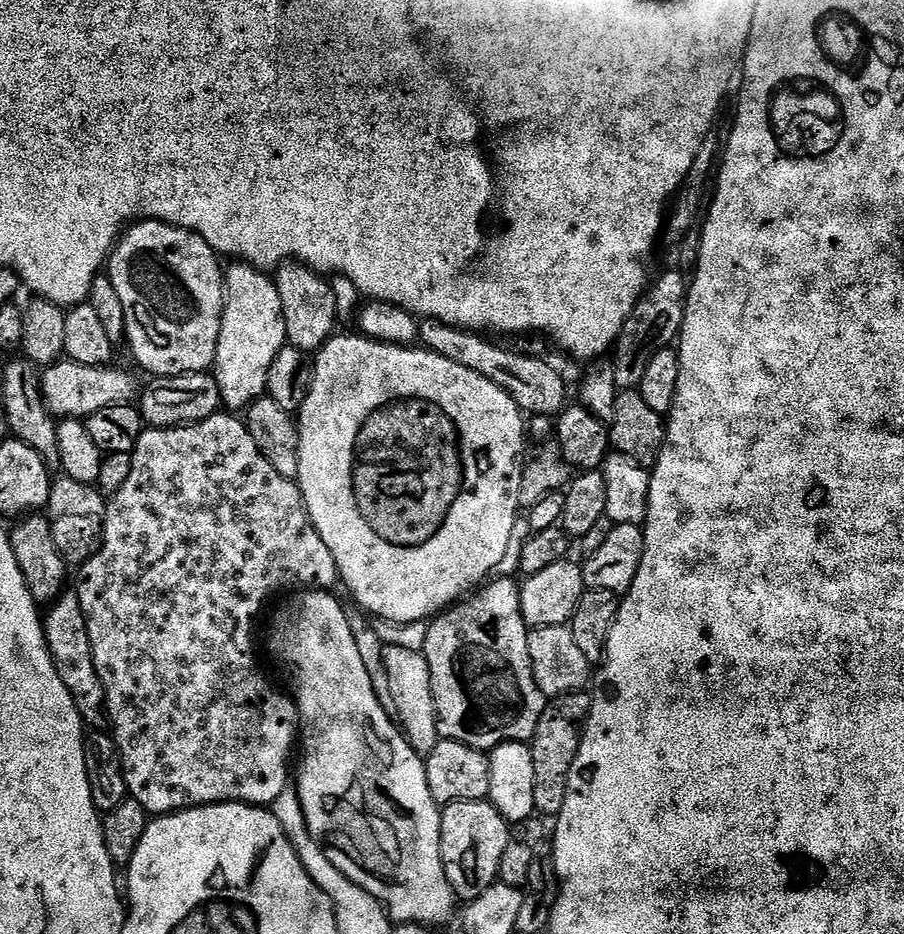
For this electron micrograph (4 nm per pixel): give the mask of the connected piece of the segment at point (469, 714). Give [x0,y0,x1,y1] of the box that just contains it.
[423,579,546,750]

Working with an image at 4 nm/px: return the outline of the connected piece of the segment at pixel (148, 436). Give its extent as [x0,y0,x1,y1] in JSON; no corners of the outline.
[74,414,340,814]

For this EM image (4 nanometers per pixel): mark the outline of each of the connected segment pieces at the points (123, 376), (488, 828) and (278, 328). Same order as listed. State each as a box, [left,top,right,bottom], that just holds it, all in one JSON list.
[[40,358,137,420],[440,800,510,901],[214,262,288,410]]

